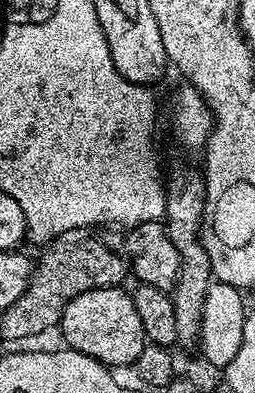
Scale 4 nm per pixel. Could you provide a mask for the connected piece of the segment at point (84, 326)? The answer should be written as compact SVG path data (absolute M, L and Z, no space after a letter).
M112 286L75 296L75 300L67 304L61 317L59 333L65 337L64 345L70 350L83 352L110 368L132 367L139 352L143 352L147 345L147 339L143 324L139 321L139 312L135 312L132 297L123 291L124 289Z

